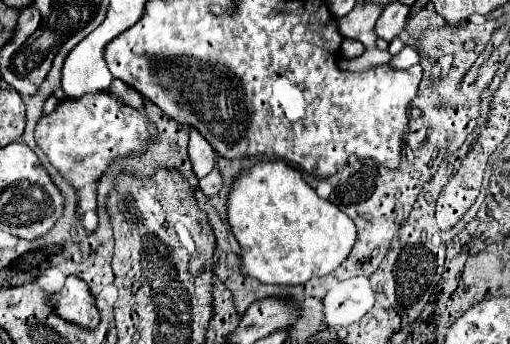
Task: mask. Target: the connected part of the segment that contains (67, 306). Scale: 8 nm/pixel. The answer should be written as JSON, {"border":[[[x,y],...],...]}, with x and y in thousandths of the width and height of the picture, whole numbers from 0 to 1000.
{"border":[[[145,799],[129,811],[129,828],[102,863],[110,910],[122,927],[145,933],[165,951],[188,951],[196,922],[169,823]]]}

